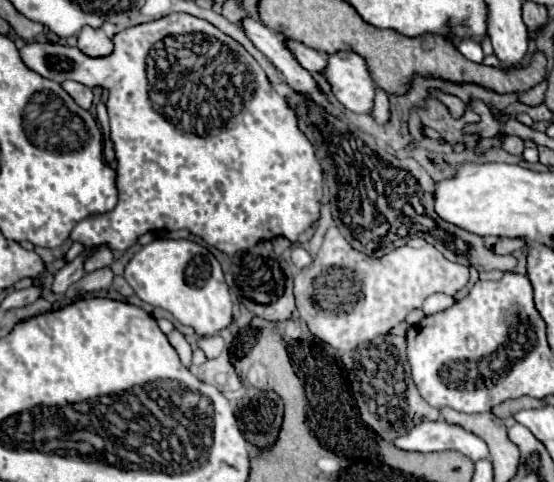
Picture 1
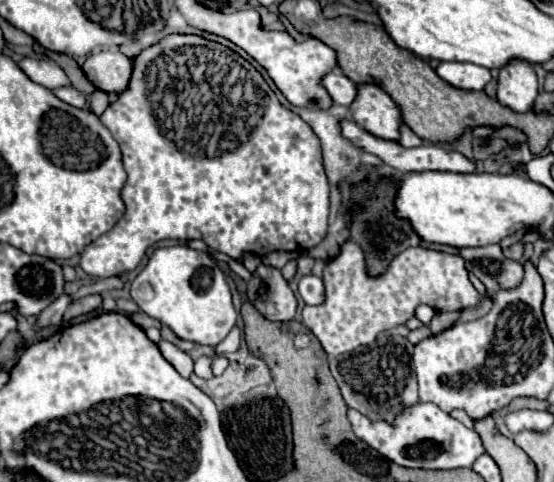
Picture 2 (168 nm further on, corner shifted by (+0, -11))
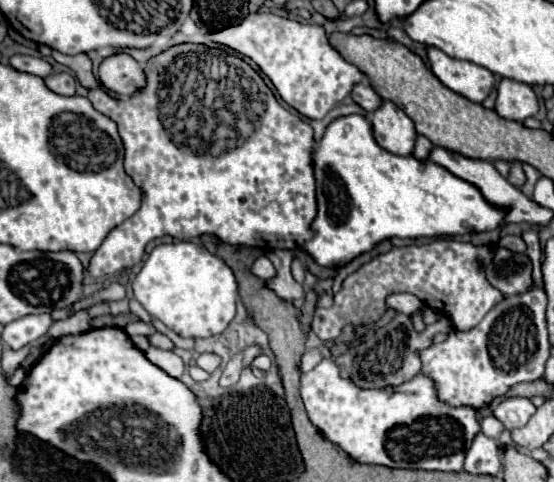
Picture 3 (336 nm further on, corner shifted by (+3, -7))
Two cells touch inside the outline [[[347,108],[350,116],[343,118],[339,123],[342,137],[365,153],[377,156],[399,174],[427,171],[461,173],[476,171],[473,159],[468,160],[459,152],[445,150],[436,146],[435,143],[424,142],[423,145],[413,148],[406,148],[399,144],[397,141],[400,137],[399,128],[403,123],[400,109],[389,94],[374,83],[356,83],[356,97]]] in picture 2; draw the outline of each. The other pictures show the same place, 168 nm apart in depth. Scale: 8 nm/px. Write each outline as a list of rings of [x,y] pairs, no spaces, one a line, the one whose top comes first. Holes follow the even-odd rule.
[[[356,83],[356,97],[347,108],[351,119],[370,134],[392,141],[397,141],[400,137],[399,128],[403,123],[400,109],[380,86],[374,83]]]
[[[351,117],[343,118],[340,123],[340,131],[342,137],[345,140],[351,142],[357,148],[361,148],[365,153],[373,154],[380,160],[383,160],[384,164],[391,166],[393,170],[399,174],[414,173],[414,172],[427,172],[427,171],[439,171],[439,172],[461,172],[471,173],[476,171],[475,163],[473,159],[462,156],[457,151],[445,150],[436,146],[435,143],[424,142],[423,145],[413,148],[406,148],[398,143],[398,141],[384,140],[384,138],[378,138],[374,134],[370,134],[361,126],[358,126]]]

